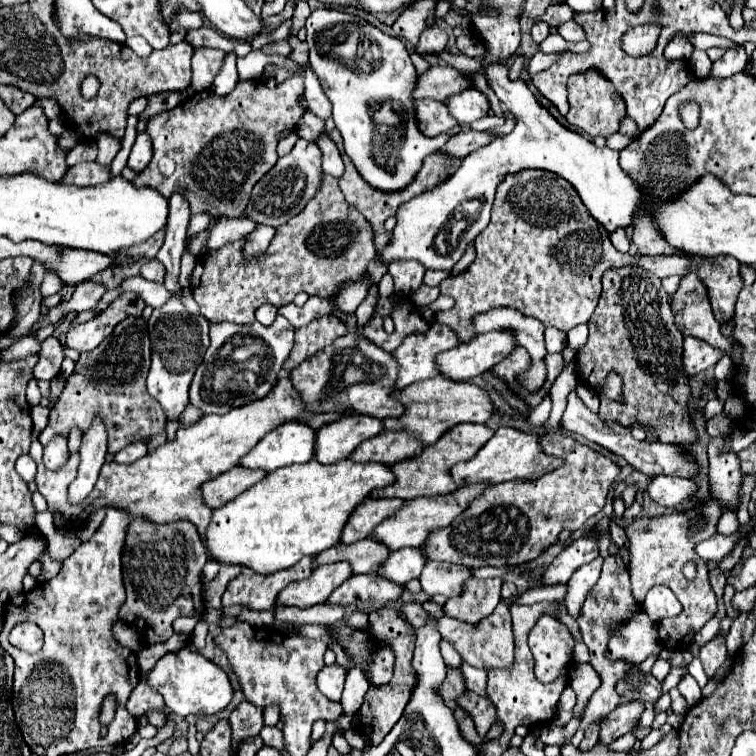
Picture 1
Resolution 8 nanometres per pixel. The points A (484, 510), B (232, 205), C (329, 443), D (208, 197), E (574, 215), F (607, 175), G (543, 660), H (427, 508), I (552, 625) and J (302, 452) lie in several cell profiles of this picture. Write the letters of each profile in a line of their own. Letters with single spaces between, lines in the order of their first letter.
A
B D
C
E
F
G I
H
J

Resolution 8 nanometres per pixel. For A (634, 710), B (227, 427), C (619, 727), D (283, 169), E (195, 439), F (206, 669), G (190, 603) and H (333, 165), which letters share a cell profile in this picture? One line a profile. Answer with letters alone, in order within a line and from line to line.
A C
B E
D
F
G
H

